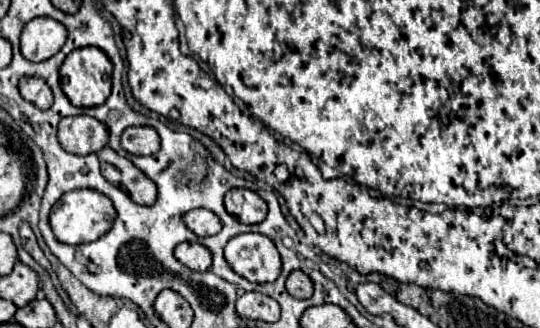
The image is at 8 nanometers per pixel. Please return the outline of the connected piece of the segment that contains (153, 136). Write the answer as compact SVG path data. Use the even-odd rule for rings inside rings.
M130 126L122 134L122 148L130 154L148 156L160 150L160 136L152 126Z

